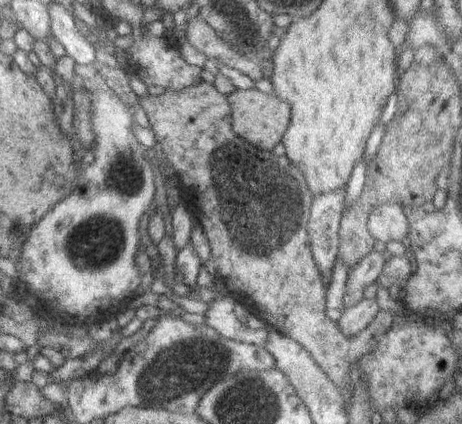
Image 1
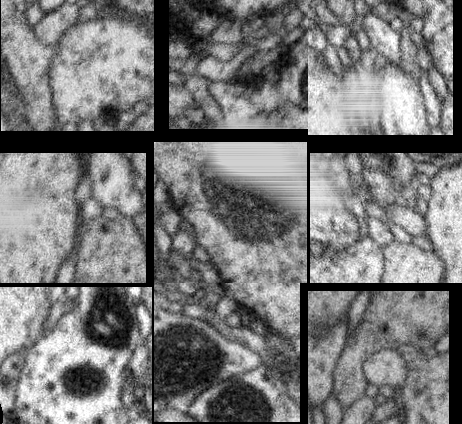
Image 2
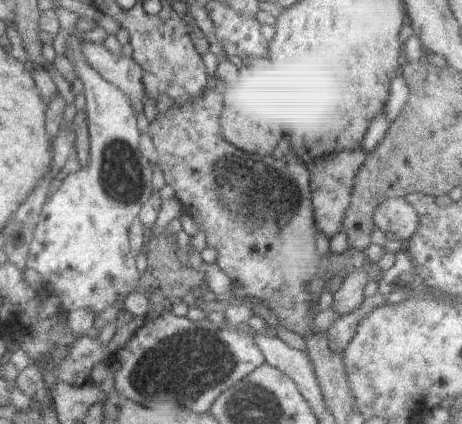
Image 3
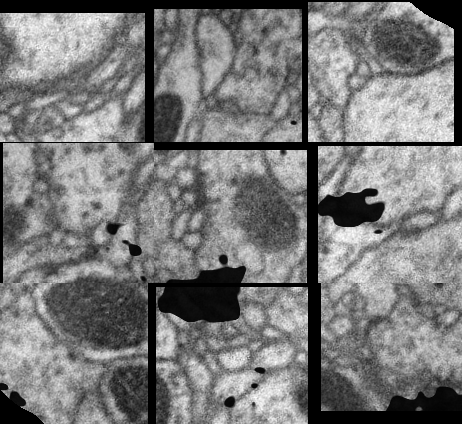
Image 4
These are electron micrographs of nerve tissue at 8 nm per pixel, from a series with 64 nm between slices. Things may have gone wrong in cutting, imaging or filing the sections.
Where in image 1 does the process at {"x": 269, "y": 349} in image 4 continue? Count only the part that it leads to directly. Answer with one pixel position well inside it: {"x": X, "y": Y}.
{"x": 368, "y": 270}

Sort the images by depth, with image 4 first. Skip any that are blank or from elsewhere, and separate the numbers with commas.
4, 3, 2, 1

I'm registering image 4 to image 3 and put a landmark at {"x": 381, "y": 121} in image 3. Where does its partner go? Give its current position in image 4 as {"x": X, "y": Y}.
{"x": 415, "y": 227}

